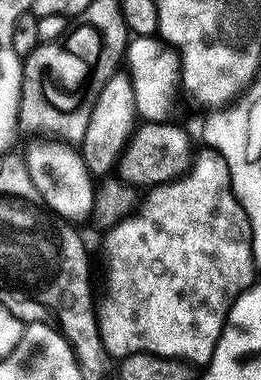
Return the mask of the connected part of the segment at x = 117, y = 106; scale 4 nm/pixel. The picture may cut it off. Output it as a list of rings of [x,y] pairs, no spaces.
[[[119,70],[100,90],[100,94],[92,106],[92,114],[88,118],[86,127],[80,133],[80,153],[87,170],[94,178],[109,177],[117,169],[122,152],[136,131],[134,120],[138,119],[136,98],[132,94],[130,77],[125,71]]]

